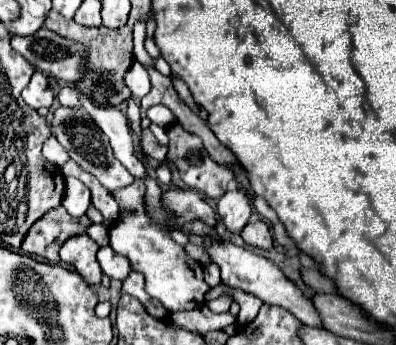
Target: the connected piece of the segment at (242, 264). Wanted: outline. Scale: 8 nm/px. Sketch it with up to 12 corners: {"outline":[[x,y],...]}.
{"outline":[[231,242],[207,246],[221,284],[319,326],[311,300],[267,258]]}

